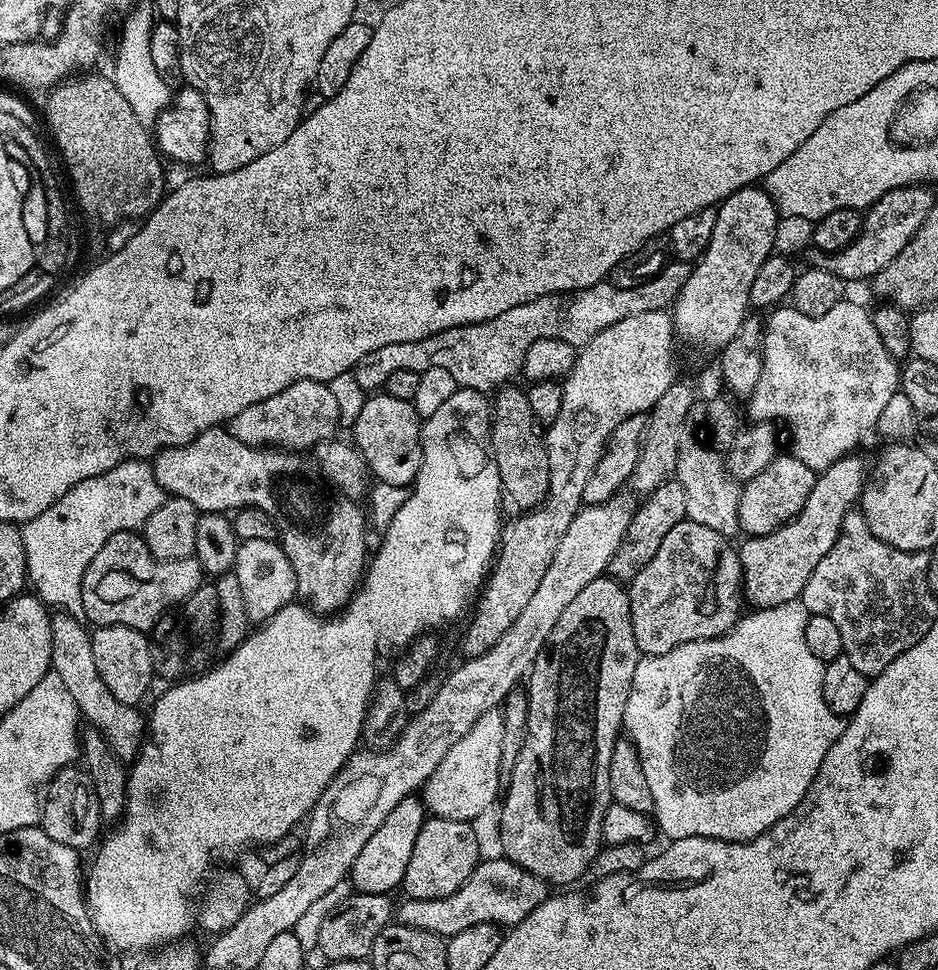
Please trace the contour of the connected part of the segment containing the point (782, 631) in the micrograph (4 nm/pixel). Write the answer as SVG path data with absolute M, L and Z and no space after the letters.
M799 599L791 600L782 606L774 606L773 608L756 608L752 610L749 616L748 613L741 615L740 619L736 621L736 625L726 634L715 636L709 640L695 640L694 642L686 642L682 646L674 646L674 650L670 650L670 654L658 654L657 656L641 655L638 666L634 670L634 682L630 686L630 698L626 698L623 731L626 733L627 739L631 740L632 745L638 750L638 758L642 758L642 770L646 770L646 782L650 782L650 794L654 794L654 819L656 826L663 835L664 832L668 835L667 839L669 841L690 838L691 836L718 838L719 840L729 840L730 842L753 840L761 836L766 830L770 830L770 826L774 826L774 822L786 818L786 814L790 814L790 810L794 810L794 806L798 806L804 801L804 796L810 790L810 786L814 782L814 778L818 774L818 770L822 766L830 746L834 746L834 742L838 742L838 738L844 733L845 726L845 721L833 714L830 706L826 706L826 698L822 698L822 674L824 673L825 661L814 658L814 654L810 654L810 649L806 647L806 622L809 615L806 606L800 603Z

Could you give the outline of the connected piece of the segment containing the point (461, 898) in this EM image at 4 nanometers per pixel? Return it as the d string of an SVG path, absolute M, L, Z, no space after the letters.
M507 858L499 859L481 859L474 874L470 874L470 878L466 878L466 882L462 882L462 886L454 890L454 894L446 894L446 898L401 899L401 904L399 901L394 912L395 923L447 938L462 934L462 930L467 930L469 926L511 926L522 922L526 914L530 914L543 900L548 899L549 885L545 884L542 878L522 870L522 866L510 862Z

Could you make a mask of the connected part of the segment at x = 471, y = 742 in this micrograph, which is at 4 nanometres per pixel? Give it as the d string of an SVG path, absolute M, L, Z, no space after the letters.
M491 708L474 722L474 726L454 746L450 746L450 754L438 762L438 770L430 774L430 778L422 789L425 809L432 816L476 822L476 819L491 806L497 803L502 792L500 775L502 769L502 742L504 741L504 713L500 708Z

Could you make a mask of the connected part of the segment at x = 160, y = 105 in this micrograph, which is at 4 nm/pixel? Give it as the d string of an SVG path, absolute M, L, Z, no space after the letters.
M137 3L123 17L124 25L120 28L120 45L116 48L116 65L110 71L110 79L118 86L118 91L126 102L130 102L130 110L138 116L145 126L155 125L156 120L162 114L162 110L168 107L174 92L168 89L168 80L158 69L150 55L150 34L154 23L154 9L151 3Z

